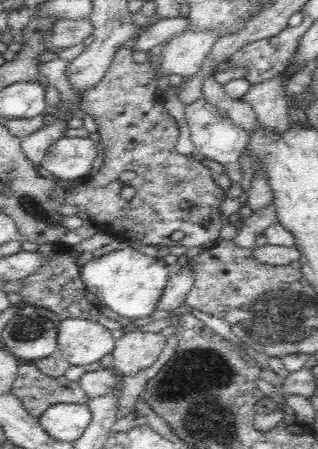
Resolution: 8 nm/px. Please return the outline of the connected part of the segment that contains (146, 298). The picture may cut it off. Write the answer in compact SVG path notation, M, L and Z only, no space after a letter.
M126 247L112 251L99 258L89 260L81 269L81 279L85 287L97 299L130 321L149 318L158 309L158 303L169 281L169 266L158 257L150 257L139 251Z

